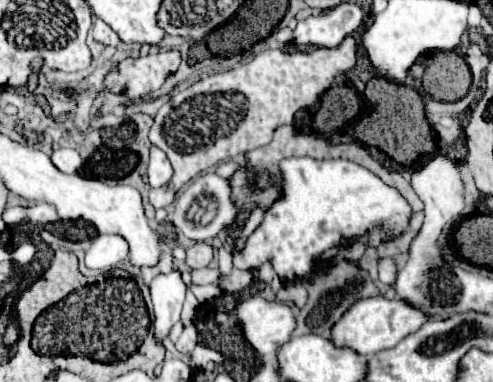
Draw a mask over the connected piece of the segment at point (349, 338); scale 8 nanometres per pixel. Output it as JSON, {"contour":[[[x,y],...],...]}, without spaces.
{"contour":[[[370,297],[370,299],[362,299],[358,303],[354,303],[344,317],[332,327],[332,341],[340,347],[350,347],[360,355],[372,355],[384,349],[392,349],[394,345],[398,345],[406,335],[414,333],[416,329],[420,329],[420,325],[424,325],[424,321],[428,321],[430,317],[424,317],[424,313],[420,313],[420,309],[416,309],[414,305],[408,305],[408,301],[404,299],[386,299],[386,297]]]}

